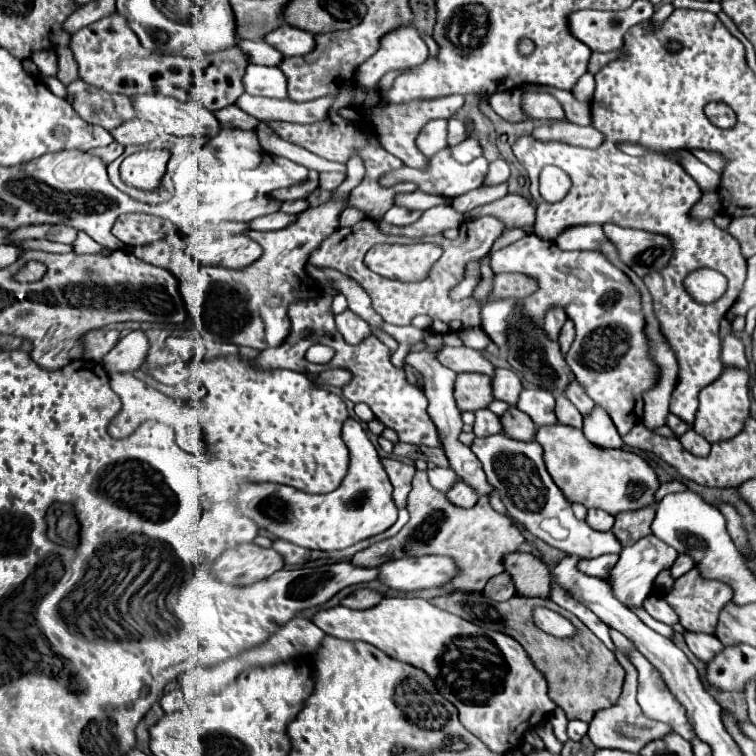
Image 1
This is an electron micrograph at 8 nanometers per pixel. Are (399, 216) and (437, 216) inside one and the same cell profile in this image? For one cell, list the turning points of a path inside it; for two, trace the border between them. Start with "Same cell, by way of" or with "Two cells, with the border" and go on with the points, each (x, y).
Two cells, with the border (384, 219), (390, 225), (408, 226), (412, 223), (415, 223), (416, 221), (419, 221), (423, 212)

